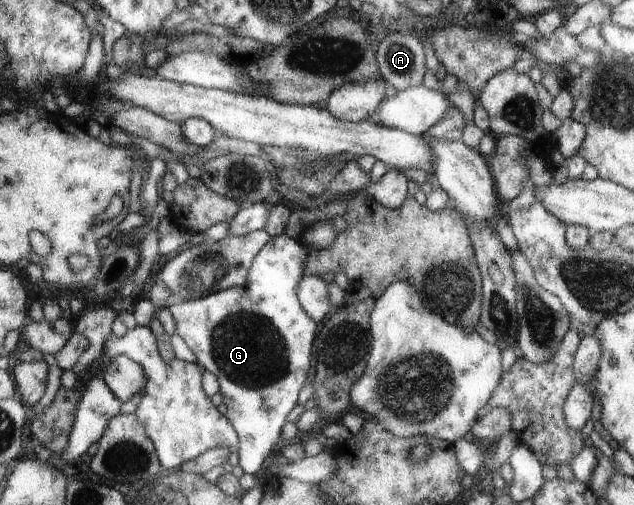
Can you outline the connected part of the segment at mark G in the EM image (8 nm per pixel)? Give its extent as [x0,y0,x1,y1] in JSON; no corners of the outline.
[170,235,316,476]

